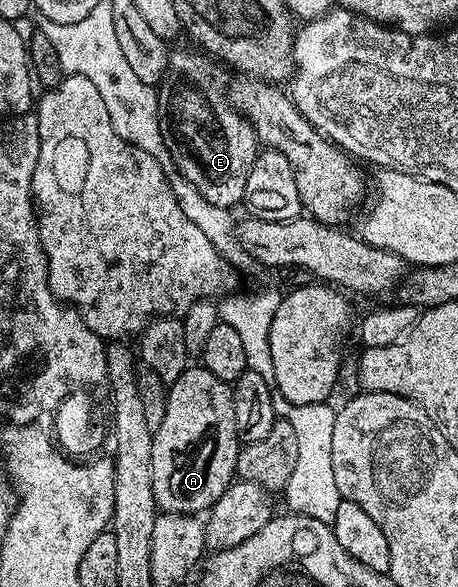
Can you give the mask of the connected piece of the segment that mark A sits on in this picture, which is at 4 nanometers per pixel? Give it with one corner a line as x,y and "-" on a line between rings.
200,364
190,365
168,387
163,424
153,431
151,488
158,511
204,515
227,492
237,473
239,439
230,383

